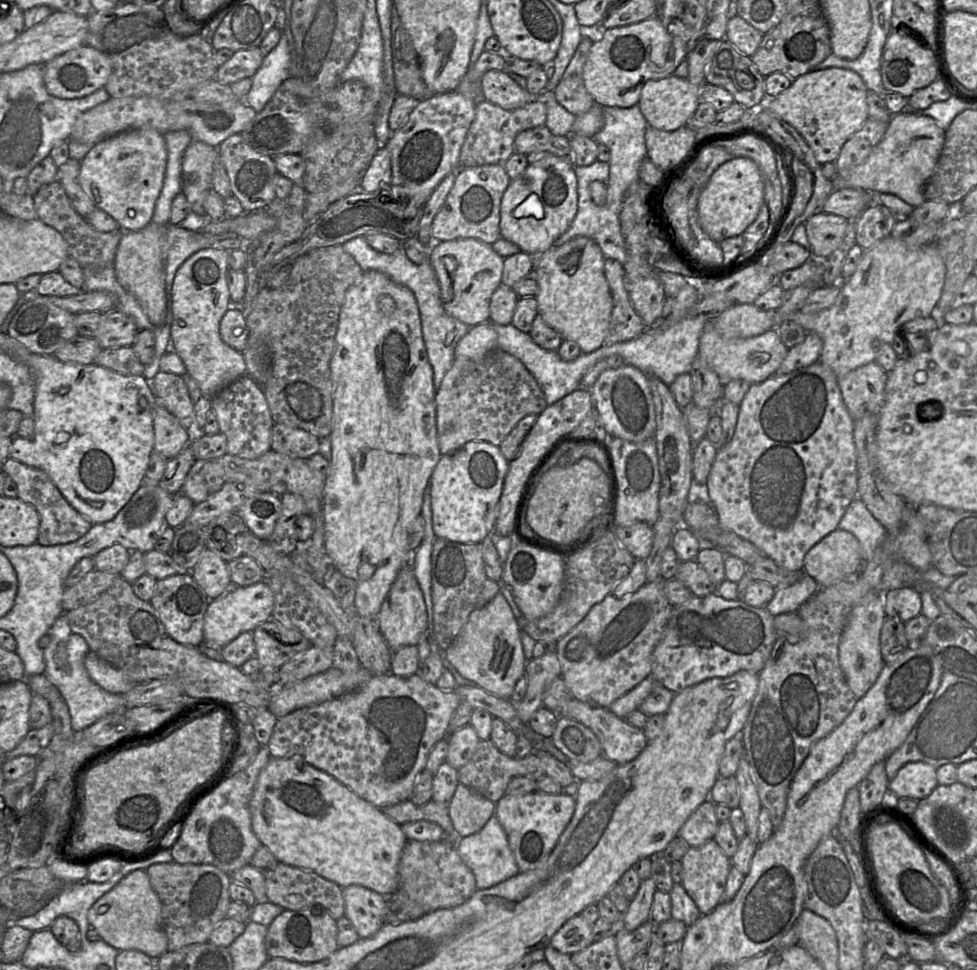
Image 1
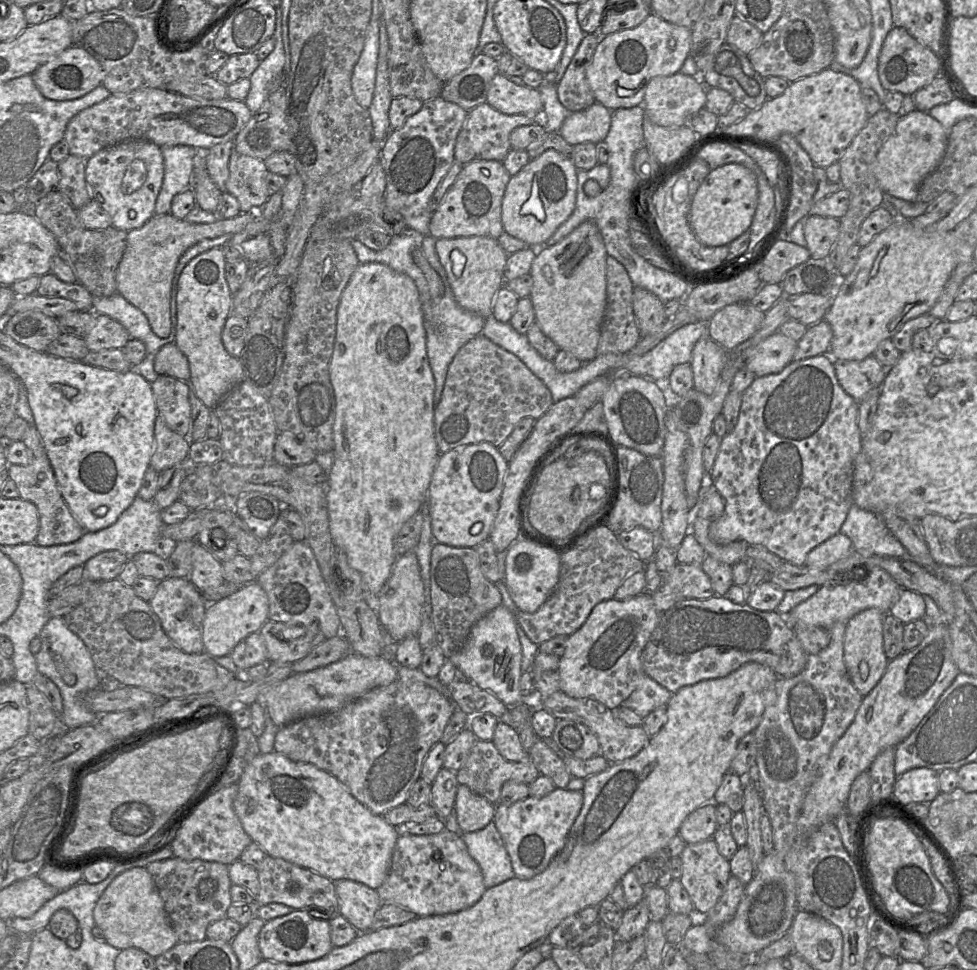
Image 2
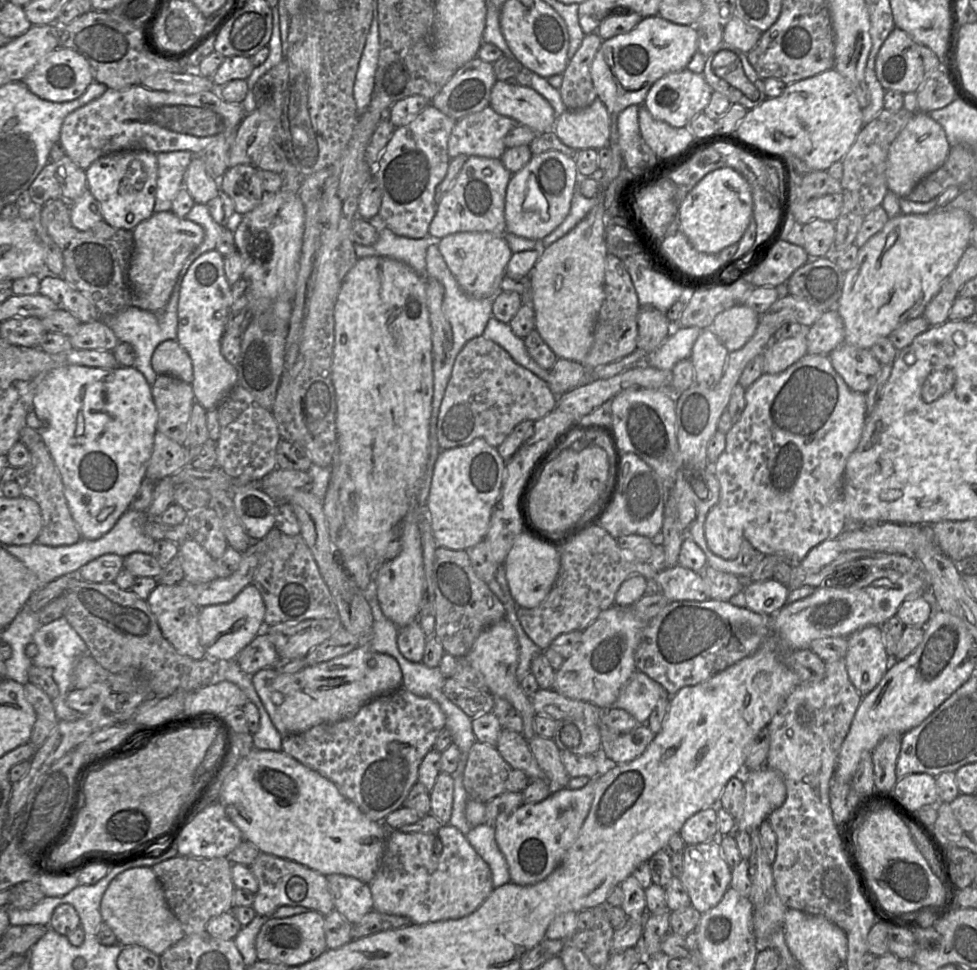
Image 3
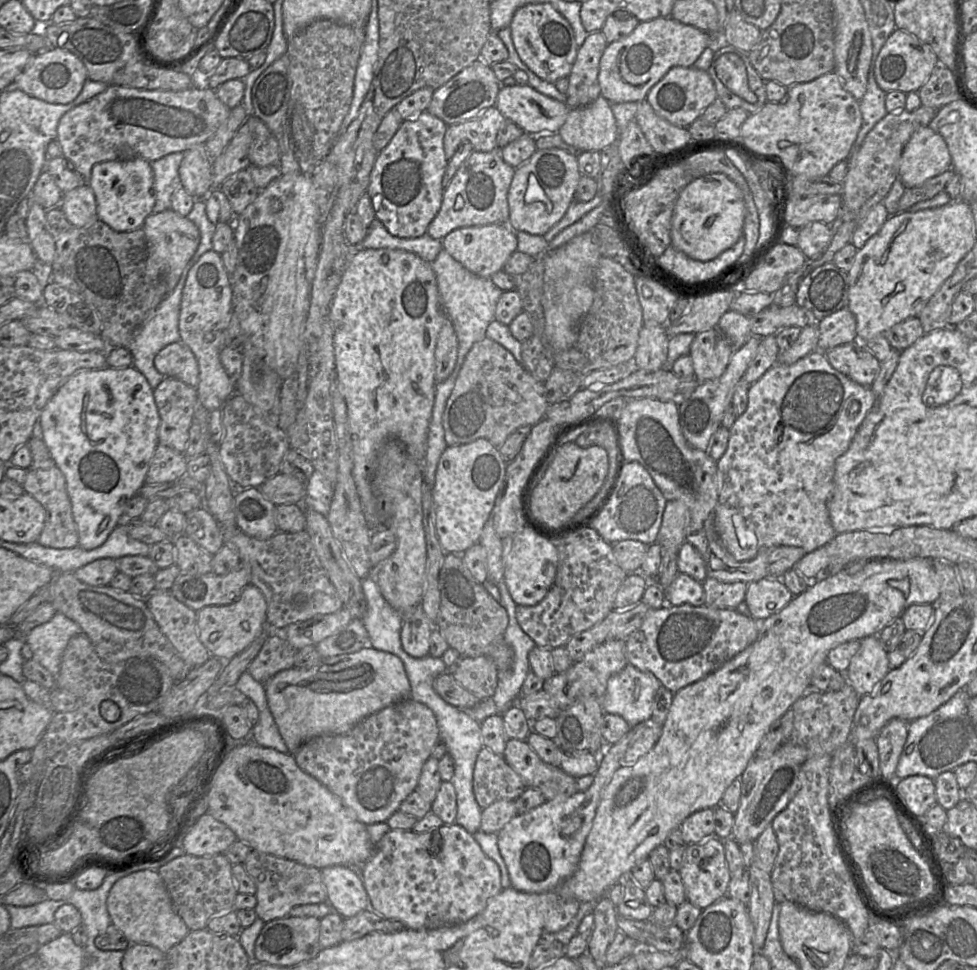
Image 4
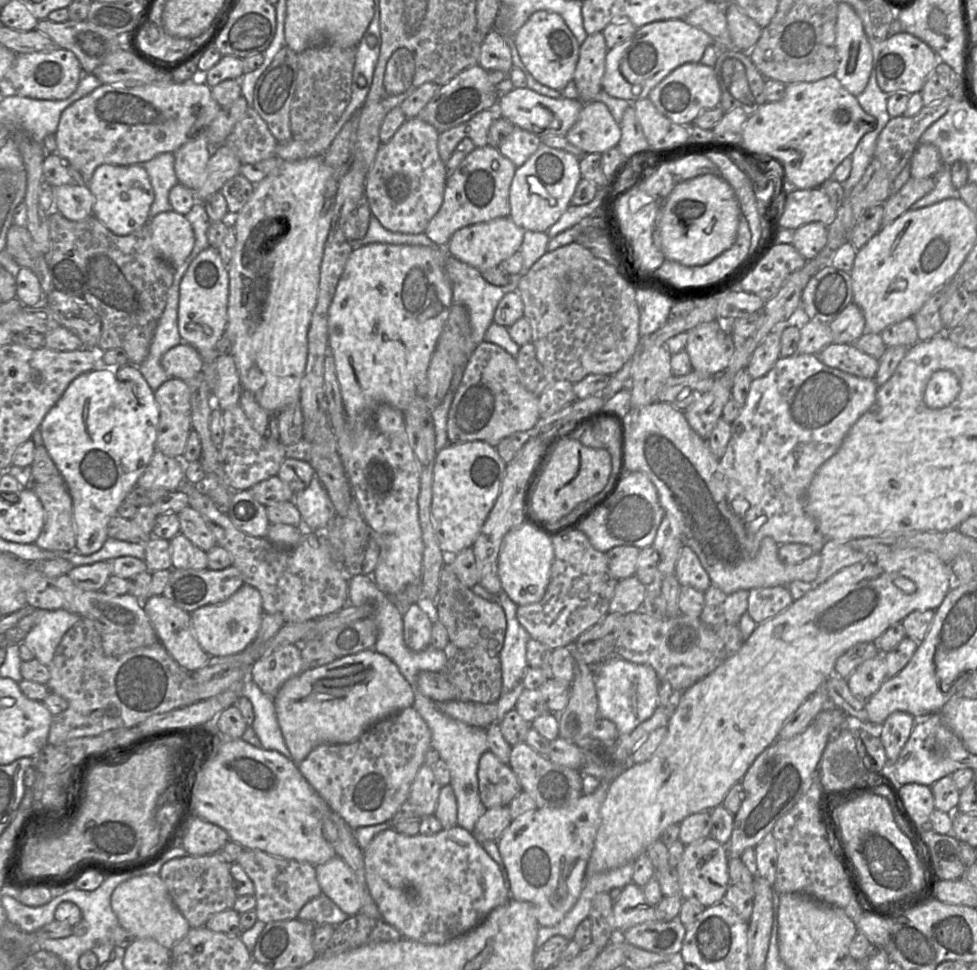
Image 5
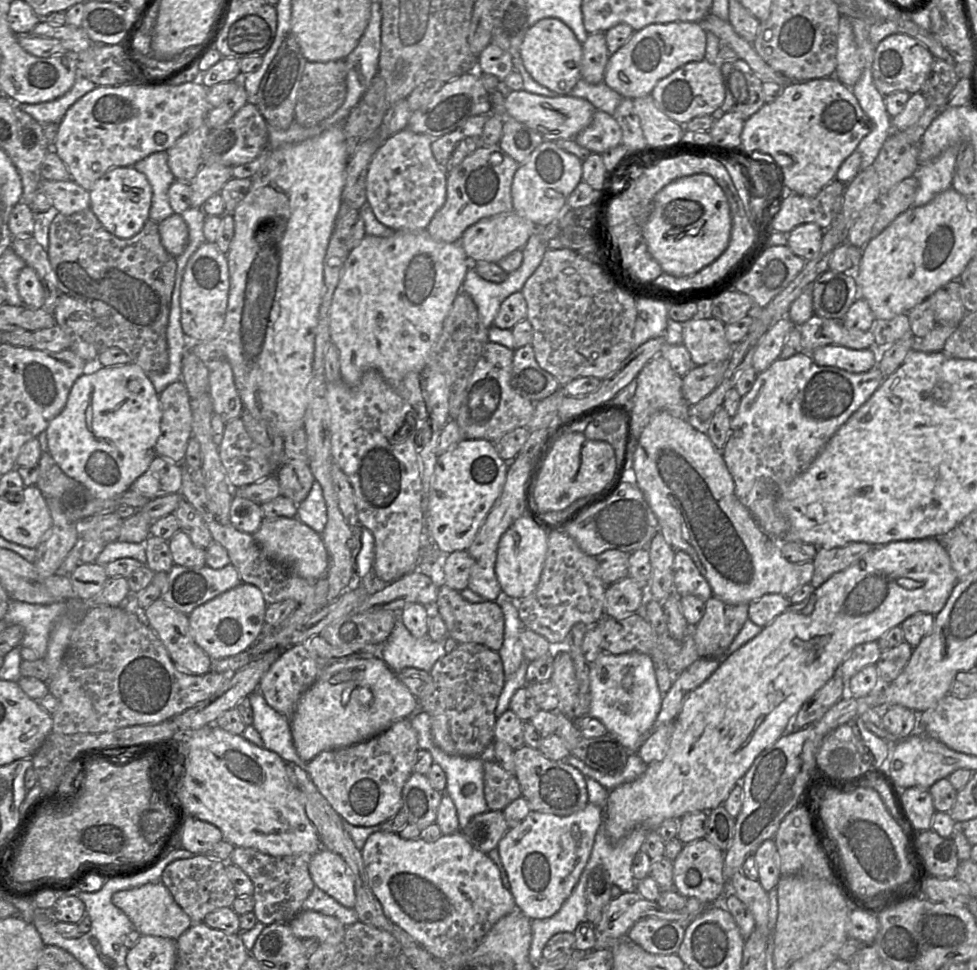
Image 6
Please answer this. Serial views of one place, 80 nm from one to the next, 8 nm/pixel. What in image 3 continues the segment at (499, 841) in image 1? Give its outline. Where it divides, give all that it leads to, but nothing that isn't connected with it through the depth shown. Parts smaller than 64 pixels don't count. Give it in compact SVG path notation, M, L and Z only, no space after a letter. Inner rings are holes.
M481 824L472 827L465 835L471 846L489 865L494 888L509 883L511 880L507 861L500 851L493 824Z

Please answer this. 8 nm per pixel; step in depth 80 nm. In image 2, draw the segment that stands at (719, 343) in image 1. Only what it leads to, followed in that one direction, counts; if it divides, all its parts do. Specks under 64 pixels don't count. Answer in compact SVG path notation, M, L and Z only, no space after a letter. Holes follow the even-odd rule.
M775 332L746 352L743 368L753 372L756 377L777 374L790 362L798 342Z

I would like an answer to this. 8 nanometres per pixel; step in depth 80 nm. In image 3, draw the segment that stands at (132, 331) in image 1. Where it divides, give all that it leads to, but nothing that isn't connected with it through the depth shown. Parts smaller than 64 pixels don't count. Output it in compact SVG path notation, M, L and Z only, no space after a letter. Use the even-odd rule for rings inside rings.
M101 320L81 324L70 337L72 348L114 351L119 340L113 330Z

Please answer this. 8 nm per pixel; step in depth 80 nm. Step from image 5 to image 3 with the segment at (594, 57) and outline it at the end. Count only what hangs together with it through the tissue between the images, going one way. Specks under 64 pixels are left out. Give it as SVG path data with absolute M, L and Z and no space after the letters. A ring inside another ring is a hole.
M597 32L586 34L564 70L559 92L567 110L584 109L597 99L590 68L602 42Z

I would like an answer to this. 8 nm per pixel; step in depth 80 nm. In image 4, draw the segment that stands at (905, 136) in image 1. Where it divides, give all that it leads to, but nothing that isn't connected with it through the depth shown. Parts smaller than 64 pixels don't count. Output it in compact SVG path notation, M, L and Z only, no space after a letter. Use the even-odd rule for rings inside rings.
M929 126L917 129L905 145L899 176L905 188L916 187L952 168L944 138Z

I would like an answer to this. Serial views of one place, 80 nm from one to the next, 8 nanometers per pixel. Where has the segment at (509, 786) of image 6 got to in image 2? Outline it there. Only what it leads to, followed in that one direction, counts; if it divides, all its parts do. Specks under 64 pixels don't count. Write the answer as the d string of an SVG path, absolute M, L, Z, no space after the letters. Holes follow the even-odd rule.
M477 740L466 762L456 774L459 785L469 787L476 794L495 804L505 783L515 781L530 784L540 775L540 772L532 760L524 762L509 761L499 753L492 741Z

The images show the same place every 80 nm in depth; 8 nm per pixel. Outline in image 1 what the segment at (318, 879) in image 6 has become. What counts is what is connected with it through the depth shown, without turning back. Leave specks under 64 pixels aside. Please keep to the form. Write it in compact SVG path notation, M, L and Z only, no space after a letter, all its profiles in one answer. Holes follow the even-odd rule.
M360 885L342 889L345 917L353 924L359 938L373 936L383 925L387 897Z

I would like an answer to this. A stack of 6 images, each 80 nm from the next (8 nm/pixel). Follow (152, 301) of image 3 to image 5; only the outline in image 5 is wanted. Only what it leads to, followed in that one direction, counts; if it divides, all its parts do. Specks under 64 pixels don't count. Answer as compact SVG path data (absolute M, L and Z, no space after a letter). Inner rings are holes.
M173 210L162 212L148 221L152 243L159 256L173 269L181 266L195 245L195 234L186 217Z

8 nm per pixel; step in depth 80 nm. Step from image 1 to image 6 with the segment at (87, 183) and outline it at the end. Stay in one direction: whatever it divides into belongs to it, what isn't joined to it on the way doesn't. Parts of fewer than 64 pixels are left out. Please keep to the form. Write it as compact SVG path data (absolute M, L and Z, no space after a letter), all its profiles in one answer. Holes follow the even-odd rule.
M115 167L98 179L89 192L90 209L103 227L121 239L138 234L149 219L152 188L146 176L134 167Z

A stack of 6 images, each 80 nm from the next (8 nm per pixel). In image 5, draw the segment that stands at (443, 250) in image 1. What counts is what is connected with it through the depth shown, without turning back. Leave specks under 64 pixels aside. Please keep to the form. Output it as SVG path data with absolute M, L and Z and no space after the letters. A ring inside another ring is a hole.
M509 217L496 218L489 222L474 224L457 230L450 238L445 250L448 256L466 263L480 272L498 267L502 261L519 251L525 230Z

